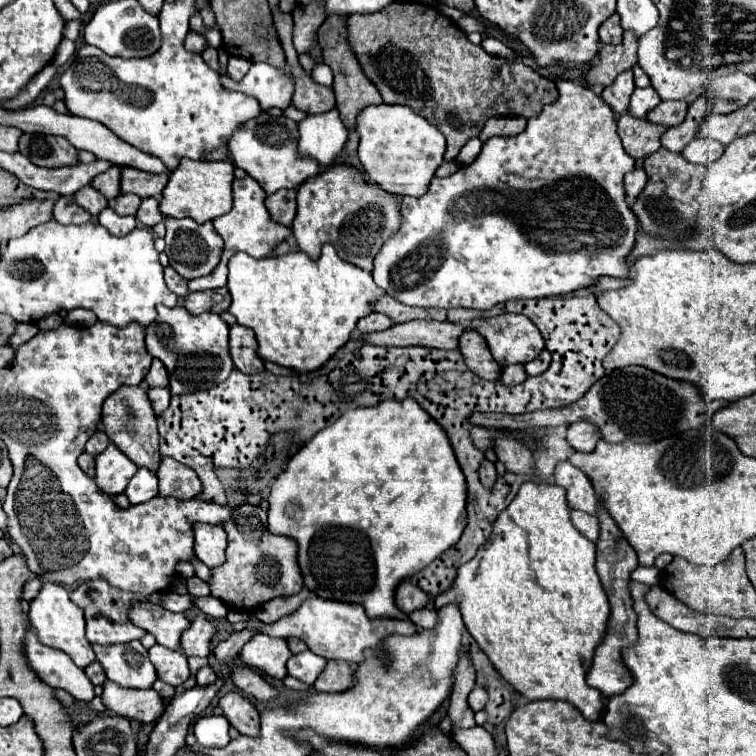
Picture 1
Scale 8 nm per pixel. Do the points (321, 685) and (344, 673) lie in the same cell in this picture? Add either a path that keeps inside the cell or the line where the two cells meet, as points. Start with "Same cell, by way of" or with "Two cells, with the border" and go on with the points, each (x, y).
Same cell, by way of (331, 679)

